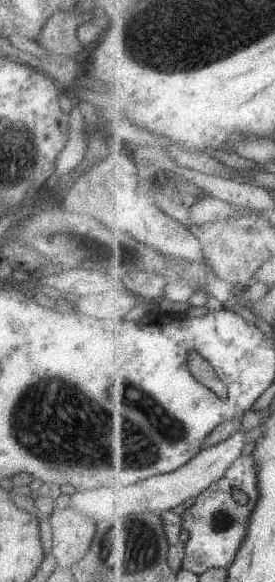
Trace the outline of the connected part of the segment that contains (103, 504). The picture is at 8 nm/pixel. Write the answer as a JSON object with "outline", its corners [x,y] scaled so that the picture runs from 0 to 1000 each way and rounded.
{"outline":[[[869,741],[836,753],[738,773],[709,789],[680,799],[611,814],[556,818],[524,828],[476,832],[473,835],[418,835],[396,838],[353,838],[342,842],[280,844],[255,852],[247,871],[331,890],[345,899],[393,890],[455,888],[484,883],[535,880],[589,880],[607,875],[636,875],[644,868],[673,864],[695,854],[716,854],[753,844],[775,830],[796,826],[829,814],[851,796],[880,784],[898,765],[895,741]]]}

